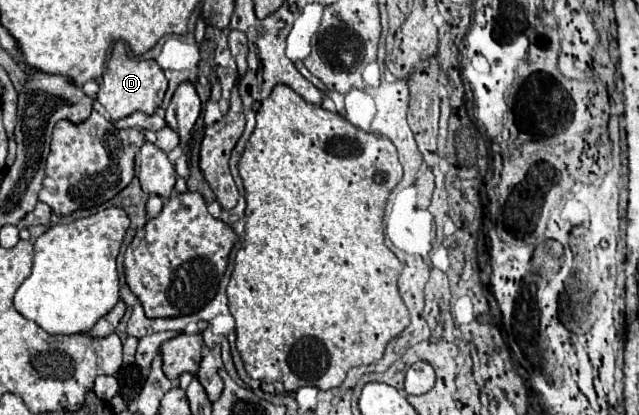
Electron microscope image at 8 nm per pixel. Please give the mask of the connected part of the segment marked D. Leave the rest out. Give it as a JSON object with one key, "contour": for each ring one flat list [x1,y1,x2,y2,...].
{"contour":[[116,43,112,47,112,55,106,65,106,73,98,91,98,101,108,111,112,121,118,121,122,117,128,117,136,111,142,111,146,115,154,115,156,109,162,105,164,93,168,89,168,79,164,77,164,71,158,67,156,61,146,59,132,59,126,53,124,43]]}

